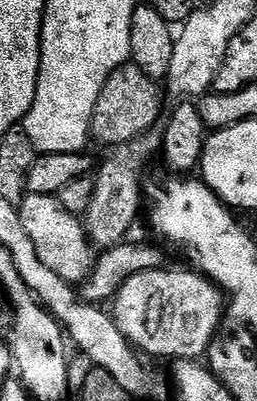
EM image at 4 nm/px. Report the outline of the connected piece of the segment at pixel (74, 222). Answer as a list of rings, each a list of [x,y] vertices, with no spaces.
[[[26,194],[19,204],[23,226],[27,229],[27,236],[35,245],[39,259],[54,270],[59,277],[72,285],[80,285],[89,278],[95,262],[95,248],[85,233],[84,222],[78,216],[71,214],[63,205],[51,195]]]

